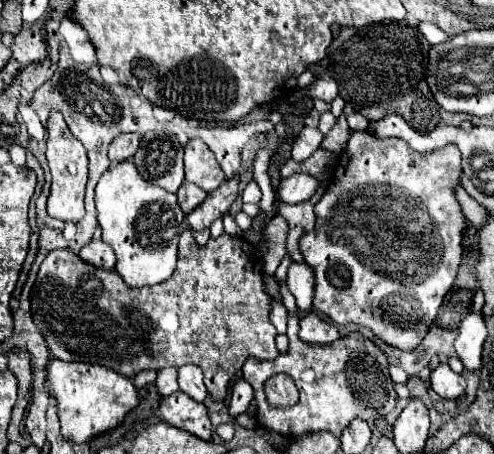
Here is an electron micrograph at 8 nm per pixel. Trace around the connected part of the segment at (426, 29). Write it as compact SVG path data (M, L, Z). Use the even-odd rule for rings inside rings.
M420 23L418 29L430 41L430 45L438 45L438 43L444 43L448 39L448 35L438 25L434 25L434 23Z

